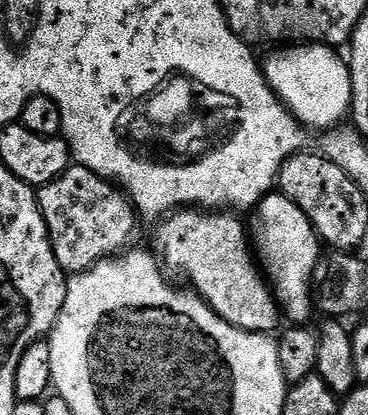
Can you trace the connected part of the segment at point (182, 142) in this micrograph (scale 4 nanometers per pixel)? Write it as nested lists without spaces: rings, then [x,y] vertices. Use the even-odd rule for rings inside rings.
[[[173,71],[173,79],[161,79],[157,85],[153,85],[148,92],[134,97],[128,105],[125,105],[121,113],[118,113],[113,133],[119,139],[120,146],[127,147],[133,157],[145,157],[145,161],[157,161],[157,168],[187,169],[196,168],[203,161],[209,161],[213,154],[220,153],[226,146],[232,145],[234,137],[241,132],[245,125],[245,105],[232,93],[205,93],[205,89],[197,89],[197,85],[189,85],[189,107],[187,111],[177,117],[169,125],[155,123],[149,109],[141,109],[141,99],[147,97],[147,101],[153,101],[161,91],[163,85],[177,81],[177,77],[193,77],[193,73]]]

